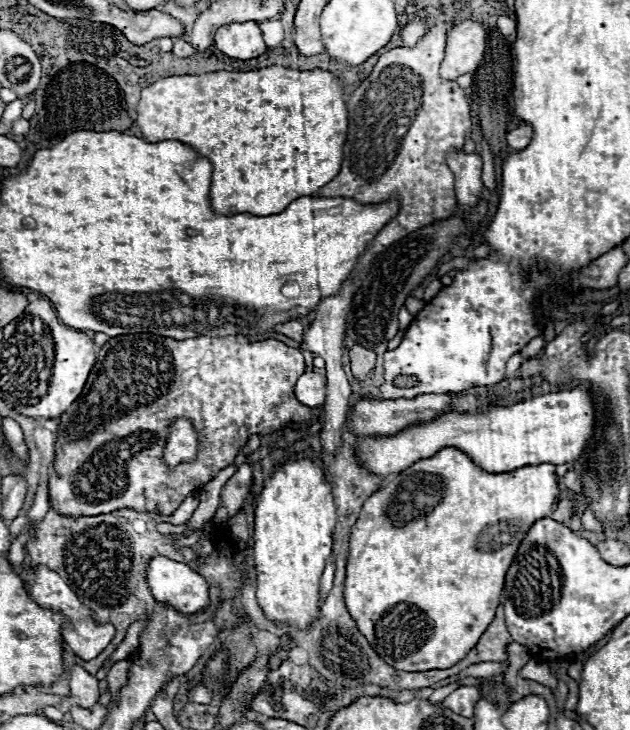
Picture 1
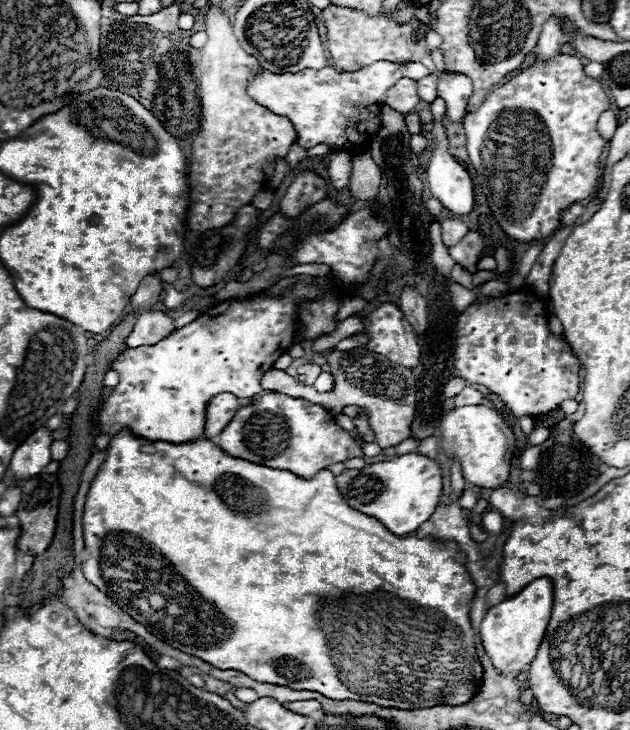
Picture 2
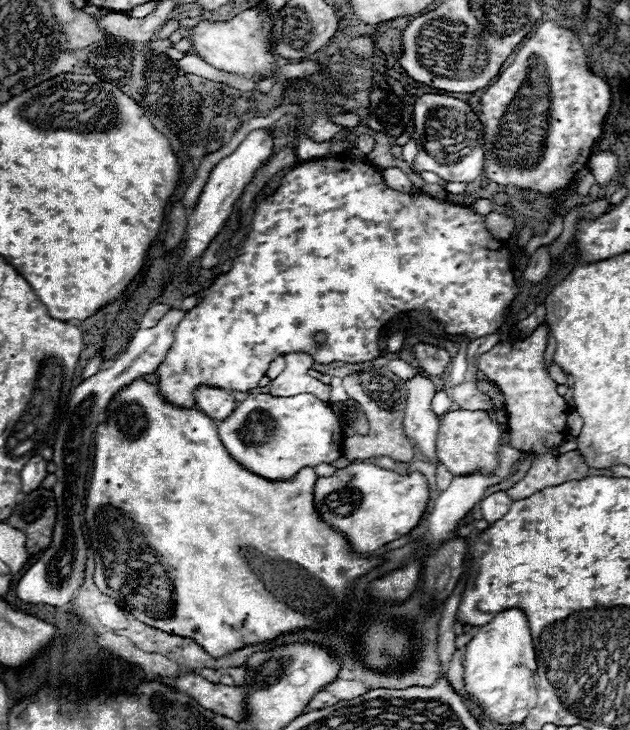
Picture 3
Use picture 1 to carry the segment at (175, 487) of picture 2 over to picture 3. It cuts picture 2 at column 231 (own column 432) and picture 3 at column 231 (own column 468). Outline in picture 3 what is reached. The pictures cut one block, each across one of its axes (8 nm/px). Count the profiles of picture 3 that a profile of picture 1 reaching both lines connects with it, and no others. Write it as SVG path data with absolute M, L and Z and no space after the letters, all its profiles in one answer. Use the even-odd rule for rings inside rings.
M136 378L134 384L128 384L124 388L120 388L114 398L110 400L108 404L108 424L98 424L96 426L96 434L94 434L94 468L92 468L92 478L90 478L90 488L88 488L88 498L86 498L86 524L88 524L88 536L90 536L90 548L94 552L94 558L96 560L96 572L94 572L94 582L98 586L98 590L110 598L114 598L124 610L128 610L132 616L136 616L140 622L148 624L148 626L154 626L154 628L160 628L168 634L176 634L176 636L186 636L186 638L194 638L198 644L202 644L202 648L206 648L206 652L210 652L210 656L224 656L226 652L232 652L232 650L238 650L238 648L244 648L248 644L256 644L256 642L268 642L280 634L286 634L286 632L296 632L296 630L302 630L302 628L318 628L322 626L326 620L330 620L334 614L338 614L340 610L348 608L350 600L352 600L352 582L360 576L364 576L366 572L370 572L378 560L376 558L366 558L366 556L356 556L356 552L350 550L350 546L346 544L346 540L342 536L338 536L338 532L334 532L332 528L326 528L324 520L318 516L318 512L314 512L314 498L312 498L312 492L314 492L314 482L318 480L318 476L314 474L312 468L302 468L296 476L292 476L290 480L266 480L266 478L260 478L260 476L254 476L252 472L246 472L236 460L232 460L232 456L226 452L224 444L220 442L218 434L216 434L216 420L210 420L204 412L196 410L196 408L180 408L180 406L174 406L170 402L166 402L160 394L158 394L158 388L150 382L146 382L144 378Z

